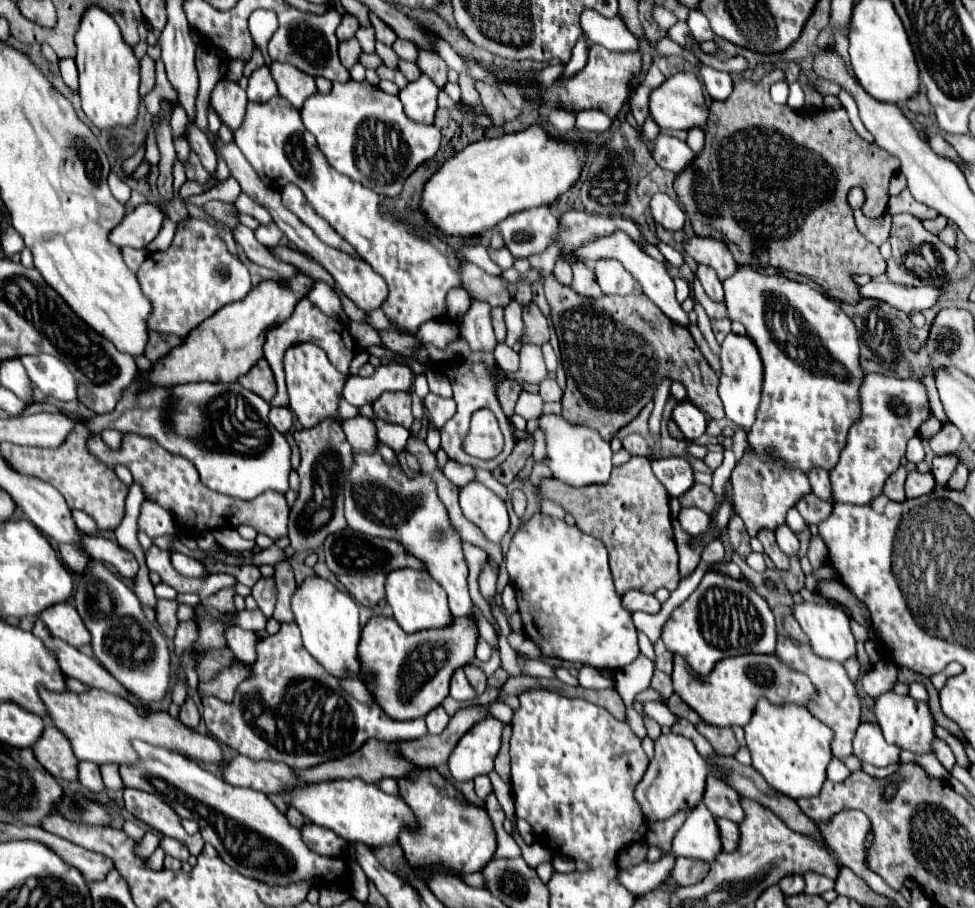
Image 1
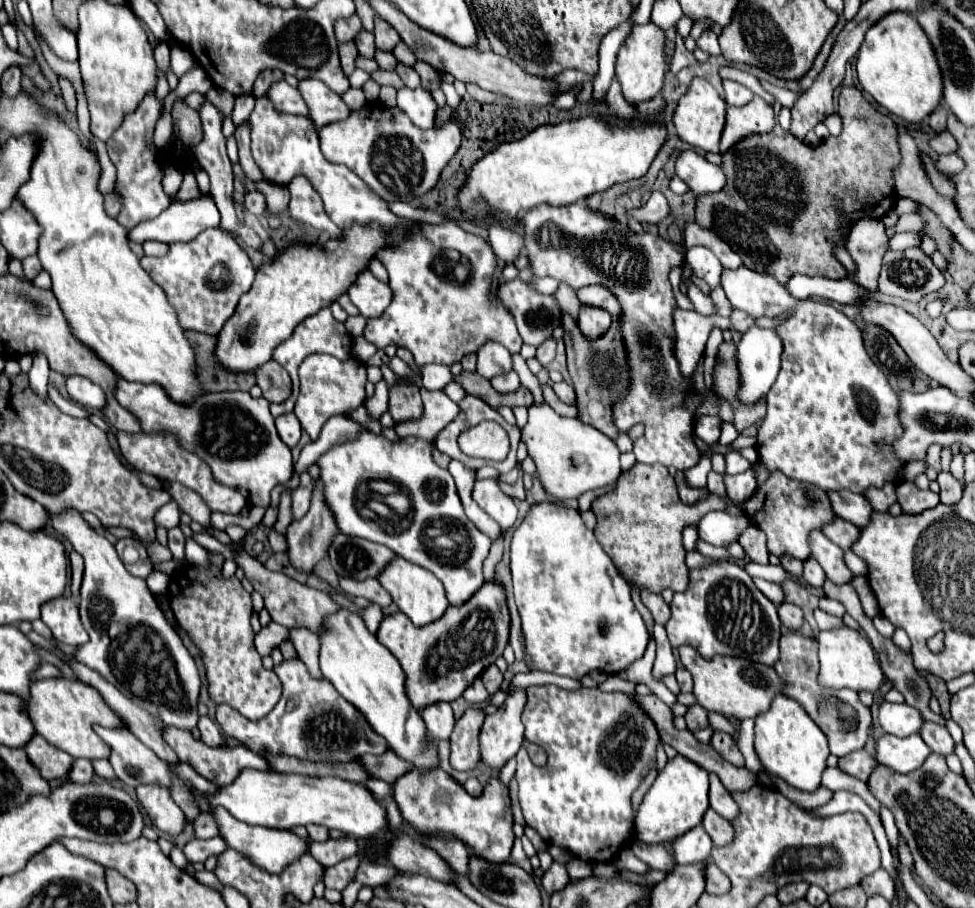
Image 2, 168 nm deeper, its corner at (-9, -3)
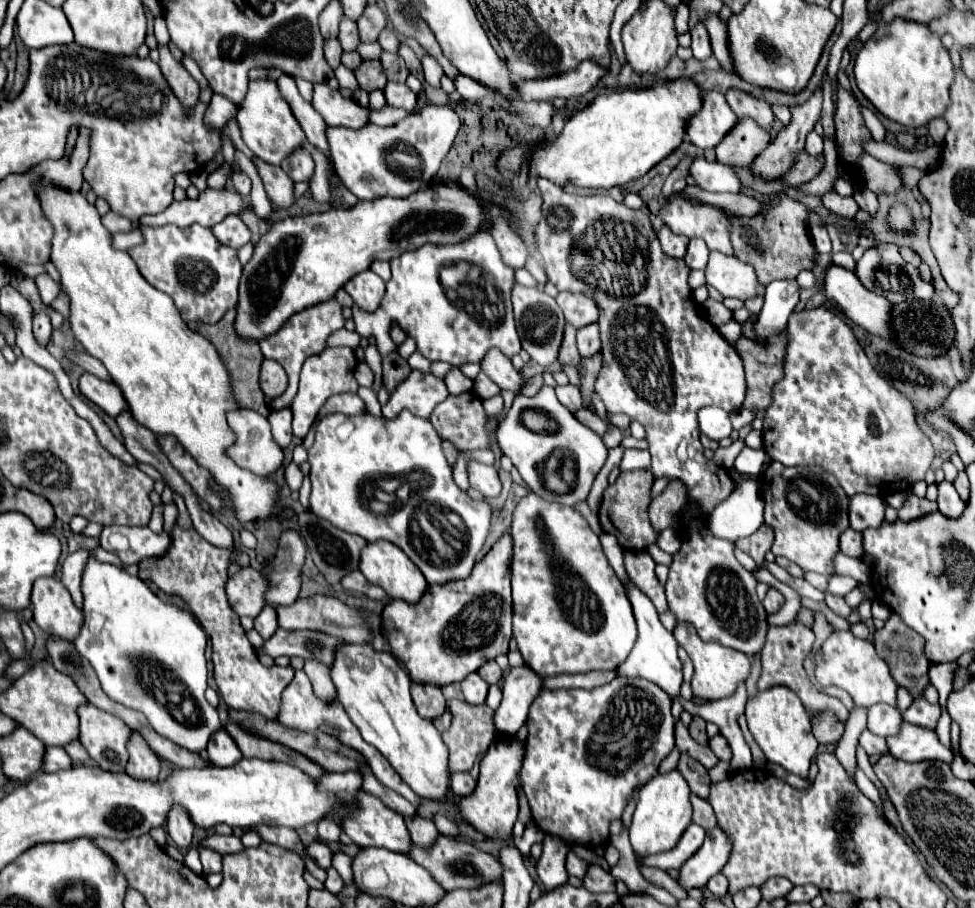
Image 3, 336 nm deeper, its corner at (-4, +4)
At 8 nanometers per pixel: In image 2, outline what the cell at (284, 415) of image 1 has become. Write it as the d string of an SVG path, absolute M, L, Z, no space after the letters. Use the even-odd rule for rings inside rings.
M282 414L276 418L276 430L278 430L278 436L282 438L284 444L288 444L290 448L294 448L300 440L300 422L294 414Z

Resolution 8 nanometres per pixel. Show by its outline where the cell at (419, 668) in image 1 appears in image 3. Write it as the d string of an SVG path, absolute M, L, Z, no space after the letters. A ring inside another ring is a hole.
M505 533L473 567L473 575L445 587L433 587L417 607L391 601L381 613L381 633L393 657L405 665L411 683L445 687L465 679L483 663L509 651L511 639L511 539Z

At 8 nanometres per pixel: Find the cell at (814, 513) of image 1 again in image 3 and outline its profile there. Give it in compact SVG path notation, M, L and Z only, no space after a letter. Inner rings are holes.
M847 529L839 537L839 549L849 557L859 557L859 555L863 555L861 539L863 539L861 533L857 533L855 529Z

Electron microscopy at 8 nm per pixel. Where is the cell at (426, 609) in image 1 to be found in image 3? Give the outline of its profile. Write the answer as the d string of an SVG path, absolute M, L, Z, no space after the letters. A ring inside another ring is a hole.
M389 541L369 543L365 547L365 551L361 551L359 569L361 569L361 573L367 575L369 583L383 587L391 599L401 599L401 601L415 605L421 601L421 597L429 589L427 579L421 575L421 571L417 571L417 567L411 563L411 559L399 547L393 547L393 543L389 543Z

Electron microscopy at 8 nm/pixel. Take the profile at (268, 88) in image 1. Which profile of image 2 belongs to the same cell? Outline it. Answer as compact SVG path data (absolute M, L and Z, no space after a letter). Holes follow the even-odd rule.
M276 82L272 84L272 88L268 90L268 98L274 102L274 106L280 112L288 112L288 114L296 114L296 116L306 116L310 120L308 114L308 106L304 102L304 98L300 96L300 92L296 88L292 88L288 82Z

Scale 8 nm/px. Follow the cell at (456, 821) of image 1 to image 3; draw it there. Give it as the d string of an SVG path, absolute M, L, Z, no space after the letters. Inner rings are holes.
M495 739L489 751L485 753L485 757L481 759L481 773L479 773L475 791L467 797L455 797L455 793L449 789L447 801L455 803L461 817L469 825L473 825L477 831L481 831L485 837L507 839L513 833L513 825L517 821L517 811L519 811L517 767L521 767L521 743L515 743L511 739Z

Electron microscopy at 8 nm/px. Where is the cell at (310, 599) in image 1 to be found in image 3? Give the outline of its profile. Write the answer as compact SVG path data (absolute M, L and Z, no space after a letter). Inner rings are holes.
M341 643L335 649L329 673L337 689L337 699L359 729L361 737L381 751L401 779L421 799L443 801L449 789L449 751L435 725L417 713L409 693L411 681L407 673L391 653L375 651L371 643Z

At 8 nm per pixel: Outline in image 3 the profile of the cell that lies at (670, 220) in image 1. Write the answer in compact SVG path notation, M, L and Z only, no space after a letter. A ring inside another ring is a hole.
M667 225L661 227L661 231L657 233L657 237L659 237L661 247L663 247L663 251L665 251L667 255L671 255L671 257L679 257L679 259L685 257L685 249L687 249L689 239L671 233L671 229L669 229Z

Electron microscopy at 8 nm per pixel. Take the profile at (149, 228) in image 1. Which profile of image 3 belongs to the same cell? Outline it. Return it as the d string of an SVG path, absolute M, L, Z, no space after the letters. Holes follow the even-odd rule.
M205 189L199 193L197 199L183 199L183 201L173 201L165 211L159 215L143 215L139 219L141 225L151 225L151 227L161 227L167 223L173 223L181 229L199 223L203 227L213 227L219 223L225 215L241 215L243 209L251 207L249 199L241 197L239 193L231 191L215 191L215 189Z

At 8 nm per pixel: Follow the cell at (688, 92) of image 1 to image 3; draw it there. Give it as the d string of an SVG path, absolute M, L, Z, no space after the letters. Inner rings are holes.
M709 91L703 95L701 109L687 119L687 139L701 147L715 147L735 125L737 115L733 115L731 107L725 101L725 95L719 91Z

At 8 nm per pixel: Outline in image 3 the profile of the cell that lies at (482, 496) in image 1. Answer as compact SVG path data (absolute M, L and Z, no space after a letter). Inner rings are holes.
M471 461L469 463L469 483L471 483L473 489L483 493L485 499L499 497L499 493L501 493L499 475L497 475L495 467L491 467L491 465Z

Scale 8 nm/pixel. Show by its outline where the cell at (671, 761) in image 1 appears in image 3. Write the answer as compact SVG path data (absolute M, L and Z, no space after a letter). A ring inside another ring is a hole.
M673 769L669 773L657 773L641 791L639 791L639 799L637 799L637 809L633 813L633 821L629 827L629 837L631 837L631 845L633 851L647 857L653 853L661 853L667 849L673 849L677 839L683 835L683 831L689 827L691 823L691 789L685 783L685 777Z

